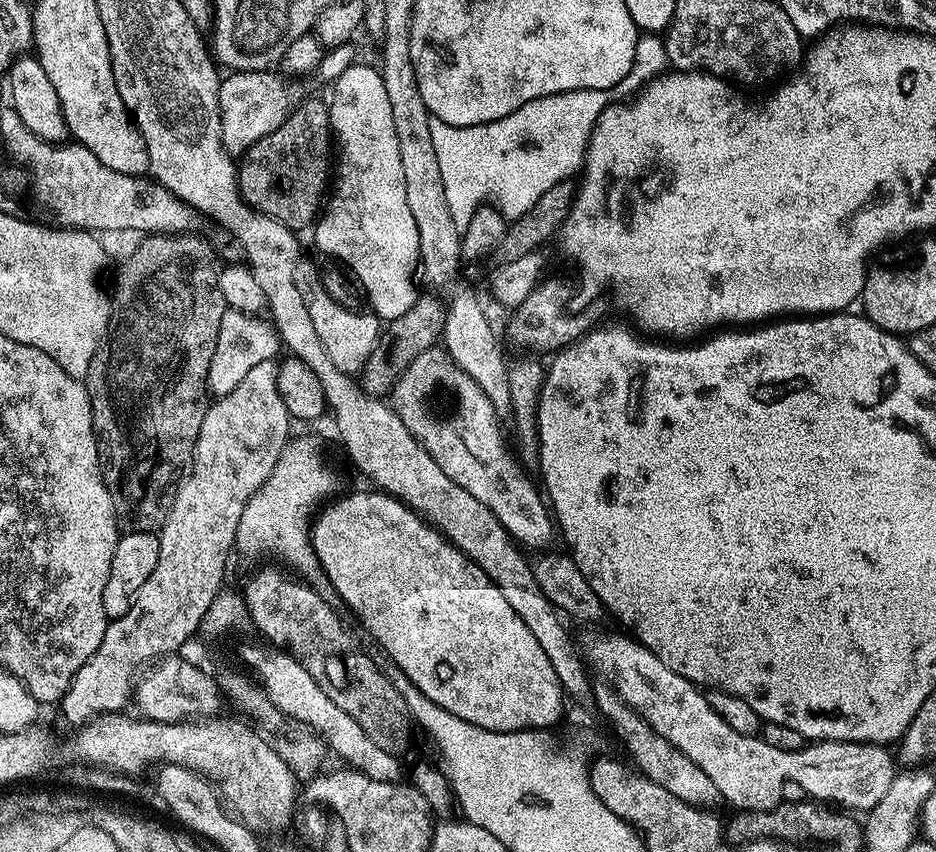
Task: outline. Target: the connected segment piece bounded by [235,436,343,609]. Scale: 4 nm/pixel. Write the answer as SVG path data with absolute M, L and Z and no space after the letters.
M312 436L289 439L269 478L251 496L250 502L246 504L246 508L242 512L242 518L239 519L238 524L235 549L248 556L272 556L278 560L284 560L288 567L307 578L302 577L307 583L310 583L310 587L323 601L327 602L332 608L339 609L343 605L343 600L334 590L333 584L326 577L325 571L322 570L321 563L318 562L317 552L312 544L311 527L315 512L330 498L328 496L336 486L334 472L323 454L324 450L320 446L319 440Z

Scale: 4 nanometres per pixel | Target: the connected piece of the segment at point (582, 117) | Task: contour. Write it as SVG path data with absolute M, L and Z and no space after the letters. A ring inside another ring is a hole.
M640 34L636 38L636 53L630 74L626 74L622 82L618 82L608 90L559 92L534 98L518 106L518 110L494 122L486 122L478 126L450 126L433 118L430 122L430 139L434 141L434 151L442 173L442 186L446 186L446 206L450 206L450 218L454 218L454 226L460 229L470 226L470 218L474 218L474 210L490 199L503 213L505 220L514 221L526 214L542 198L542 194L546 194L546 190L550 190L558 183L571 181L584 167L584 156L588 153L588 139L598 118L607 110L609 104L623 101L639 92L644 85L655 80L668 67L668 55L664 49L663 39L656 34Z

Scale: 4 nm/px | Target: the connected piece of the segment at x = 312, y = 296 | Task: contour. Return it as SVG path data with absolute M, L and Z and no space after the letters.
M301 258L294 266L294 282L302 290L302 298L306 302L306 310L310 310L310 319L314 321L314 330L318 338L322 338L322 346L326 346L326 354L330 354L330 362L339 372L359 374L365 362L374 350L376 340L382 331L382 321L371 311L351 312L343 308L326 289L320 285L320 276L308 258Z

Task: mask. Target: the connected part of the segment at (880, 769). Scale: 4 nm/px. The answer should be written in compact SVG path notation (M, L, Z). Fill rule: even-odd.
M608 632L600 636L586 650L586 660L593 668L596 667L605 676L613 692L624 703L629 704L646 723L650 725L670 746L682 750L690 762L695 762L700 769L718 786L721 801L725 805L733 804L733 809L746 812L761 812L777 808L785 799L784 784L797 784L804 792L809 792L811 799L816 802L830 802L834 800L842 804L843 809L867 810L873 808L886 790L890 789L891 782L898 775L898 764L887 747L882 744L843 744L841 740L821 740L809 743L802 750L787 752L778 750L775 746L766 746L760 736L743 736L735 730L730 730L714 710L710 710L707 695L697 685L691 684L682 674L674 674L670 666L658 662L654 654L645 644L631 635L620 632Z

